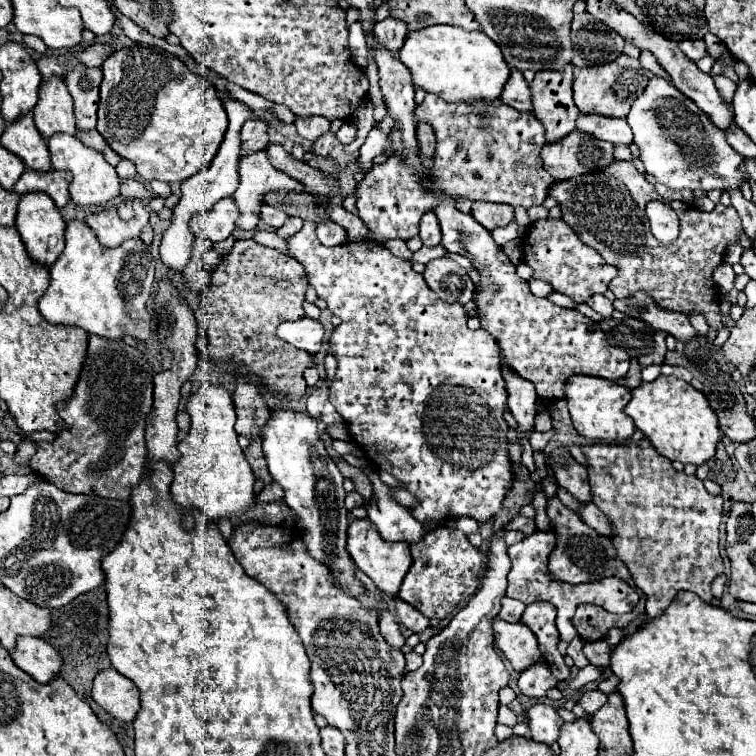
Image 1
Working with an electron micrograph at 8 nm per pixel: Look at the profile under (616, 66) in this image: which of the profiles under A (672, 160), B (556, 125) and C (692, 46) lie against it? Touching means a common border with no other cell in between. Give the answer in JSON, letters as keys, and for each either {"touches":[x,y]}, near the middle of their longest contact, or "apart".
{"A":{"touches":[636,98]},"B":{"touches":[572,92]},"C":"apart"}

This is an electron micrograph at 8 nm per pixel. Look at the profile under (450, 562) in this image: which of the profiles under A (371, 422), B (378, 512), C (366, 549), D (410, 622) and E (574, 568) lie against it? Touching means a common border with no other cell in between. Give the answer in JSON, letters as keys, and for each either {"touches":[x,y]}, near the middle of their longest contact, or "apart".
{"A":{"touches":[435,525]},"B":{"touches":[422,537]},"C":{"touches":[408,569]},"D":{"touches":[413,606]},"E":"apart"}

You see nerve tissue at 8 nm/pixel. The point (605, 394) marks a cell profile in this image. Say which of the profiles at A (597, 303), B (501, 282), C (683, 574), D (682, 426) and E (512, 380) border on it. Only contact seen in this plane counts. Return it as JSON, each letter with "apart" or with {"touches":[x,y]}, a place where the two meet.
{"A":"apart","B":{"touches":[588,375]},"C":{"touches":[608,442]},"D":{"touches":[626,413]},"E":"apart"}

